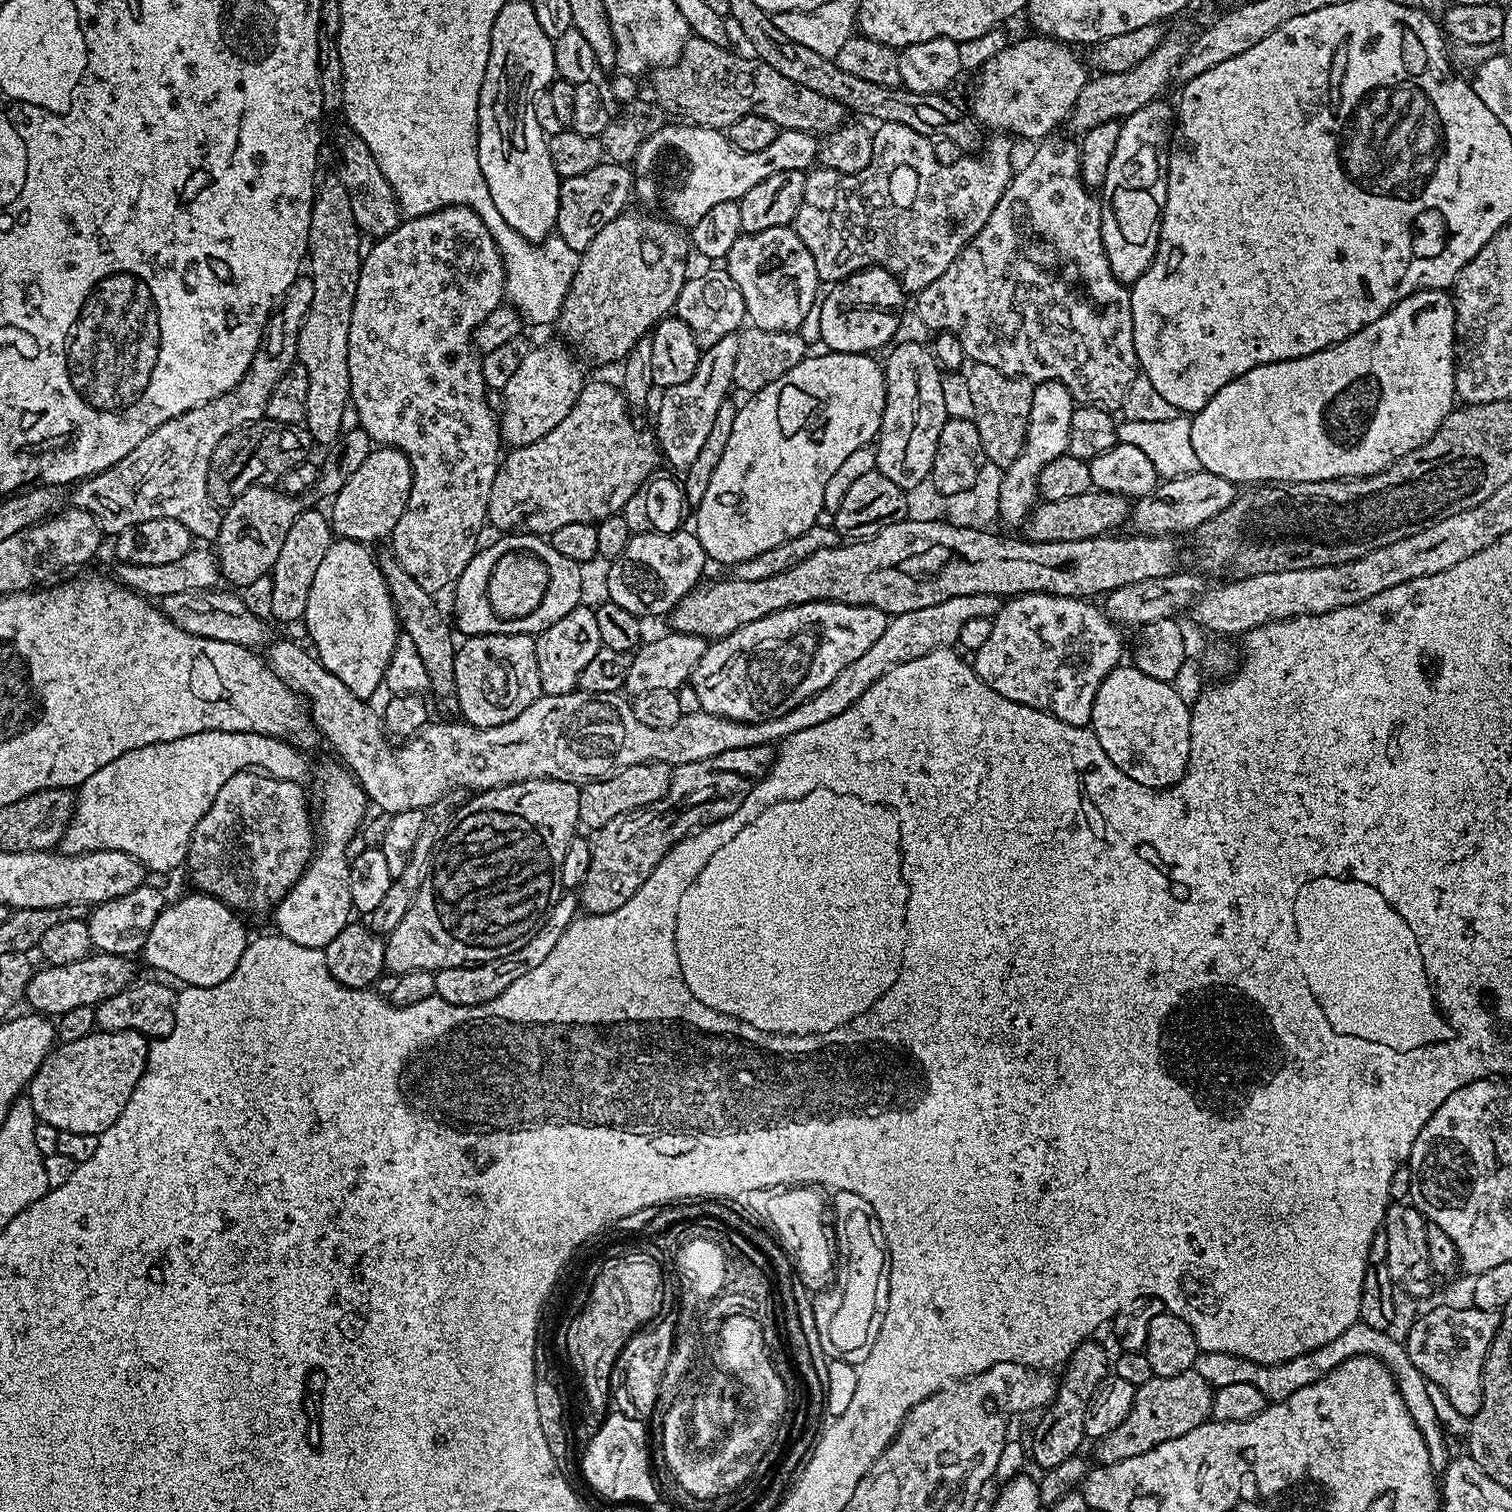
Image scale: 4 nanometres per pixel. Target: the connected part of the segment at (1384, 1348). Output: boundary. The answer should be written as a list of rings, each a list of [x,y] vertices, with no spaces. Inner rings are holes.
[[[1358,1322],[1354,1326],[1350,1326],[1350,1330],[1345,1330],[1341,1336],[1334,1338],[1334,1342],[1326,1342],[1326,1346],[1322,1346],[1310,1354],[1302,1354],[1290,1362],[1259,1364],[1250,1362],[1246,1358],[1238,1358],[1234,1354],[1197,1351],[1192,1363],[1192,1371],[1197,1372],[1201,1378],[1206,1378],[1206,1382],[1213,1390],[1222,1386],[1249,1384],[1257,1388],[1269,1402],[1275,1402],[1294,1394],[1294,1390],[1302,1390],[1302,1386],[1310,1386],[1310,1382],[1322,1378],[1327,1372],[1334,1370],[1334,1366],[1346,1362],[1352,1356],[1372,1356],[1379,1360],[1383,1367],[1392,1369],[1396,1385],[1400,1387],[1400,1393],[1406,1402],[1407,1416],[1414,1418],[1418,1430],[1424,1436],[1433,1469],[1443,1469],[1450,1459],[1447,1444],[1449,1441],[1446,1439],[1443,1426],[1438,1422],[1438,1413],[1434,1411],[1434,1406],[1430,1402],[1430,1393],[1426,1390],[1428,1380],[1414,1366],[1414,1362],[1410,1362],[1407,1347],[1401,1341],[1399,1344],[1392,1335],[1391,1331],[1372,1329],[1370,1326]]]

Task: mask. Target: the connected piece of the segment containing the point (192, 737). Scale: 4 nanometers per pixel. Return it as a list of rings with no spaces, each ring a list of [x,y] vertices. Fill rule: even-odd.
[[[199,732],[198,734],[190,734],[186,738],[174,738],[174,742],[158,742],[150,746],[142,746],[138,750],[130,750],[126,754],[122,754],[122,758],[114,758],[114,762],[108,763],[107,766],[102,766],[102,770],[98,770],[98,774],[90,774],[90,778],[86,778],[86,782],[80,785],[74,796],[72,821],[68,823],[68,828],[60,840],[58,845],[59,851],[66,856],[76,856],[80,852],[122,850],[126,854],[133,856],[135,860],[140,861],[149,873],[169,874],[168,872],[174,871],[176,867],[181,867],[185,863],[194,828],[198,822],[202,822],[202,818],[207,810],[210,809],[214,798],[217,797],[218,790],[222,790],[222,786],[226,786],[226,782],[230,782],[230,778],[234,778],[234,774],[245,770],[259,770],[279,780],[300,782],[303,781],[302,778],[307,772],[309,775],[310,764],[308,768],[307,762],[299,755],[303,756],[287,740],[279,740],[273,736],[263,736],[262,734],[250,734],[249,732]]]

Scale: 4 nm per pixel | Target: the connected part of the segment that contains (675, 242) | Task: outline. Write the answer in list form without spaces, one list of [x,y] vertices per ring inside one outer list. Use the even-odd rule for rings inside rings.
[[[632,210],[625,211],[606,226],[602,226],[602,230],[594,234],[594,242],[590,242],[590,246],[586,246],[586,250],[580,253],[580,265],[564,299],[558,328],[564,331],[563,339],[581,357],[596,356],[600,364],[623,361],[632,347],[642,337],[649,335],[675,309],[678,294],[682,294],[684,281],[690,275],[690,240],[685,233],[684,236],[680,233],[683,231],[677,225],[667,219],[652,216],[635,216]]]

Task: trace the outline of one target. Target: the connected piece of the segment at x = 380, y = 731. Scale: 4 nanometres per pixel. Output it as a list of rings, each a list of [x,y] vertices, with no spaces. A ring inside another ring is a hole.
[[[959,596],[958,598],[946,598],[946,602],[938,602],[938,606],[922,606],[922,610],[910,610],[906,614],[898,614],[891,617],[882,630],[882,638],[862,654],[862,658],[854,658],[830,686],[822,686],[818,694],[798,702],[794,710],[786,710],[778,718],[770,718],[762,722],[747,724],[731,720],[718,714],[700,711],[696,714],[680,715],[674,726],[666,726],[662,730],[654,730],[654,726],[645,726],[634,718],[634,710],[631,703],[620,692],[610,694],[590,694],[579,690],[561,696],[541,695],[529,708],[522,710],[518,718],[506,722],[502,726],[493,728],[476,728],[467,722],[460,724],[435,724],[429,722],[416,733],[415,736],[403,741],[400,748],[392,749],[389,737],[384,730],[384,721],[381,713],[371,708],[371,703],[365,702],[361,697],[353,694],[348,689],[346,682],[330,670],[326,670],[320,661],[307,647],[295,644],[292,640],[280,640],[269,643],[266,648],[266,659],[268,665],[290,686],[292,691],[300,693],[310,705],[310,715],[313,725],[321,737],[332,743],[332,748],[337,752],[339,759],[343,761],[349,772],[356,777],[364,792],[373,805],[376,804],[381,813],[391,814],[402,810],[428,809],[434,802],[442,797],[455,793],[456,788],[473,788],[473,793],[487,792],[490,788],[501,788],[527,780],[570,780],[573,782],[591,782],[619,772],[626,766],[638,766],[639,764],[685,764],[686,762],[702,762],[702,758],[714,758],[714,754],[726,754],[726,750],[742,750],[754,746],[775,745],[784,741],[788,736],[798,734],[798,730],[810,730],[810,726],[818,726],[822,722],[830,722],[830,718],[838,718],[842,710],[850,710],[866,690],[876,680],[882,678],[894,666],[910,662],[914,658],[922,658],[930,654],[935,648],[952,648],[959,641],[962,634],[962,626],[970,622],[970,618],[993,617],[1000,609],[1001,601],[995,596]]]

